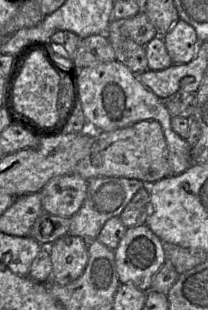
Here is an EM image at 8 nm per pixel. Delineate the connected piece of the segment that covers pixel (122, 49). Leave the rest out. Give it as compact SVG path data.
M113 19L105 34L114 49L117 61L135 74L149 70L145 46L124 36L119 27L119 20Z

